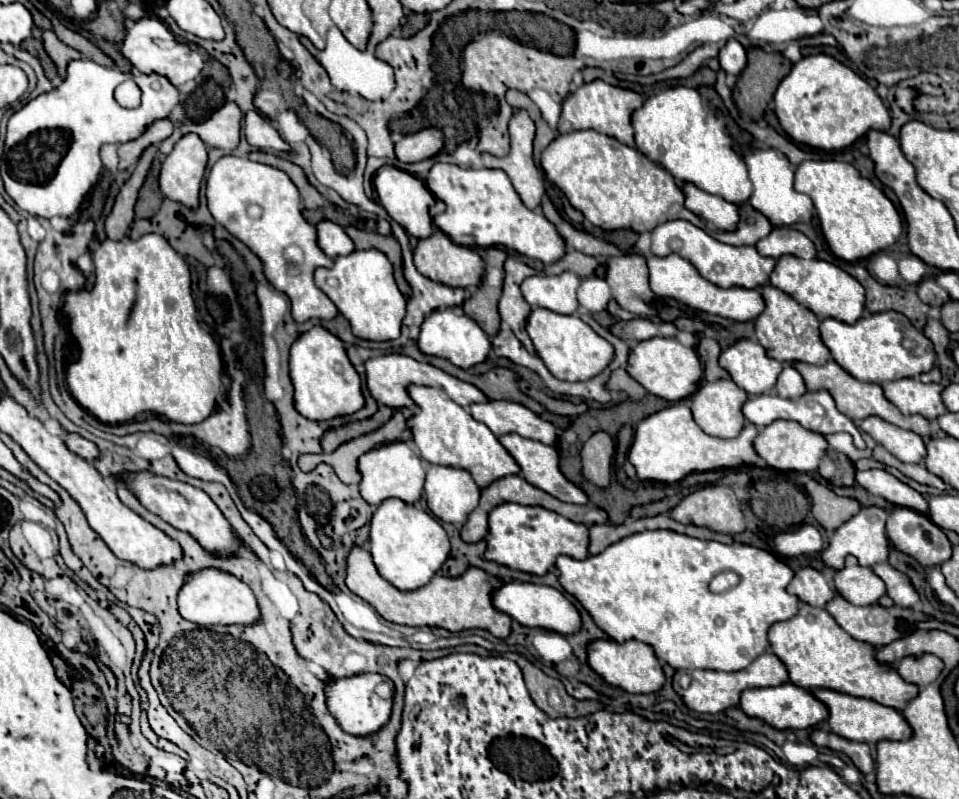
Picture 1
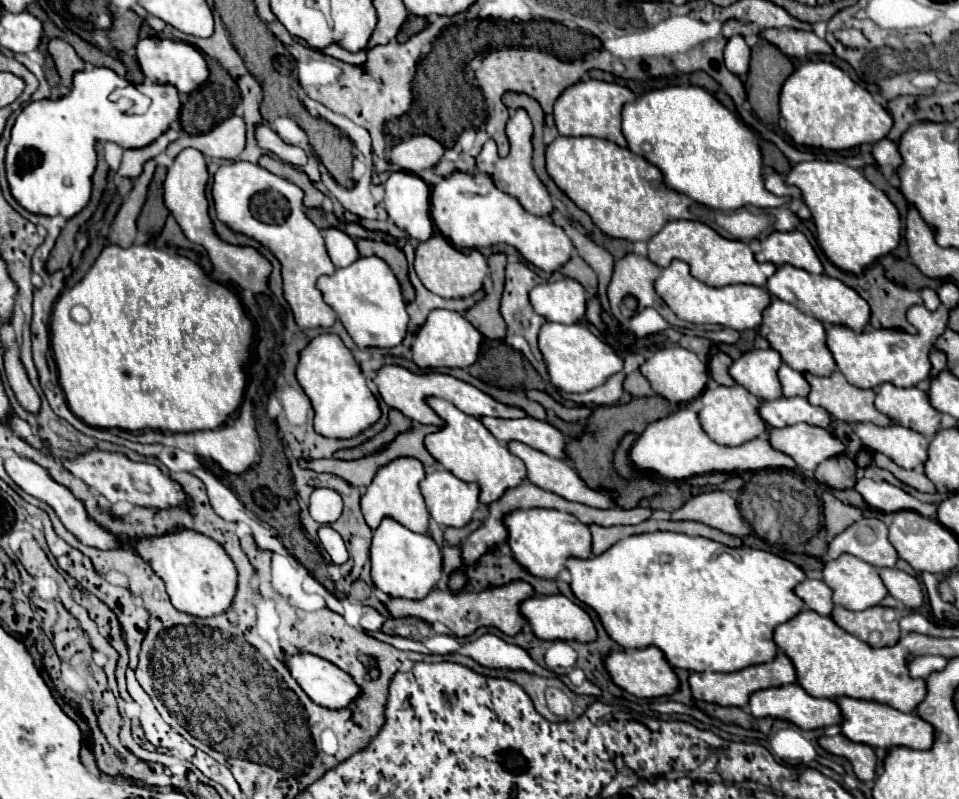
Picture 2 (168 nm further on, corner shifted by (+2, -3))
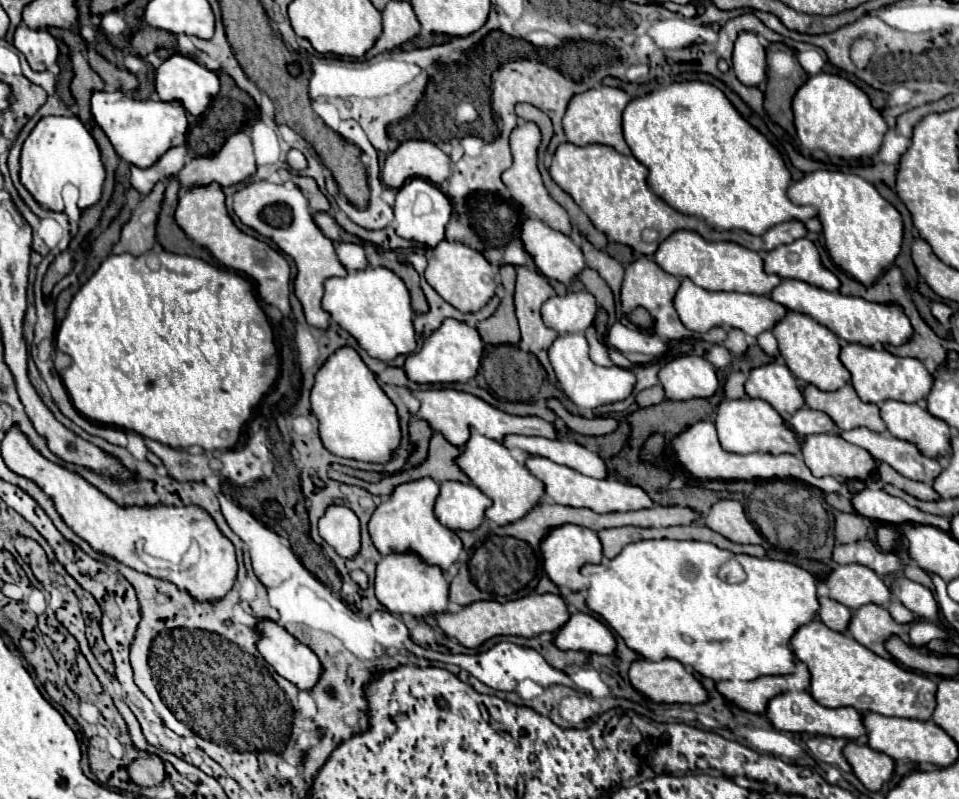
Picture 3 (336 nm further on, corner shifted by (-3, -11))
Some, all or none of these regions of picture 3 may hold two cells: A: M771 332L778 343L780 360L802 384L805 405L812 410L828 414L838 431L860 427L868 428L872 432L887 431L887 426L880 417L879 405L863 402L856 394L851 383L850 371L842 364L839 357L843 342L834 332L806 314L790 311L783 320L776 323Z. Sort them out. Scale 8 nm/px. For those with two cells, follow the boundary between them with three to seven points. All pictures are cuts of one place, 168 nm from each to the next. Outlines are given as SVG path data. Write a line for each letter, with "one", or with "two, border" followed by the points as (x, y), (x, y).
A: two, border (850, 383), (848, 382), (834, 390), (820, 389), (811, 383), (802, 385)

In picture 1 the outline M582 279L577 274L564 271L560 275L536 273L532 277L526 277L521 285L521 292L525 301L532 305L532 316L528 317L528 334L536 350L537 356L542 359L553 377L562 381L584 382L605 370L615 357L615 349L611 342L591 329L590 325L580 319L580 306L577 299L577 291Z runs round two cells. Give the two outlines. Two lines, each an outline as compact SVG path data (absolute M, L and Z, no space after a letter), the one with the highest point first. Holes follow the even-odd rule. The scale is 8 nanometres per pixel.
M570 271L560 275L536 273L524 279L521 292L533 309L545 308L561 315L573 315L580 311L577 291L581 282L582 279Z
M534 308L528 317L529 337L537 356L542 359L553 377L562 381L584 382L605 370L615 357L611 342L591 329L580 319L579 314L561 315L545 308Z

